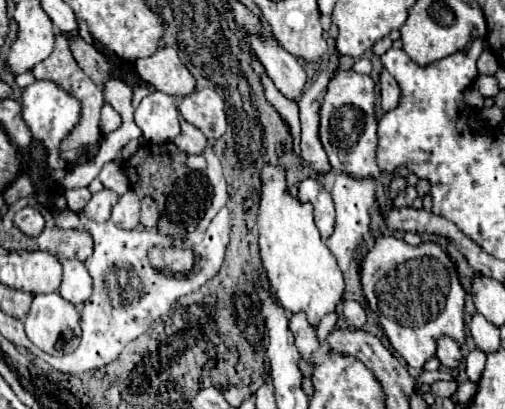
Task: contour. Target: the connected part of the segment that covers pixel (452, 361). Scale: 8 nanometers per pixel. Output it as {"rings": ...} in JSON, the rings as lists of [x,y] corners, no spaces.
{"rings":[[[440,338],[438,342],[438,360],[454,370],[454,376],[458,374],[458,366],[462,360],[462,352],[460,346],[456,346],[456,342],[452,342],[452,338]]]}

